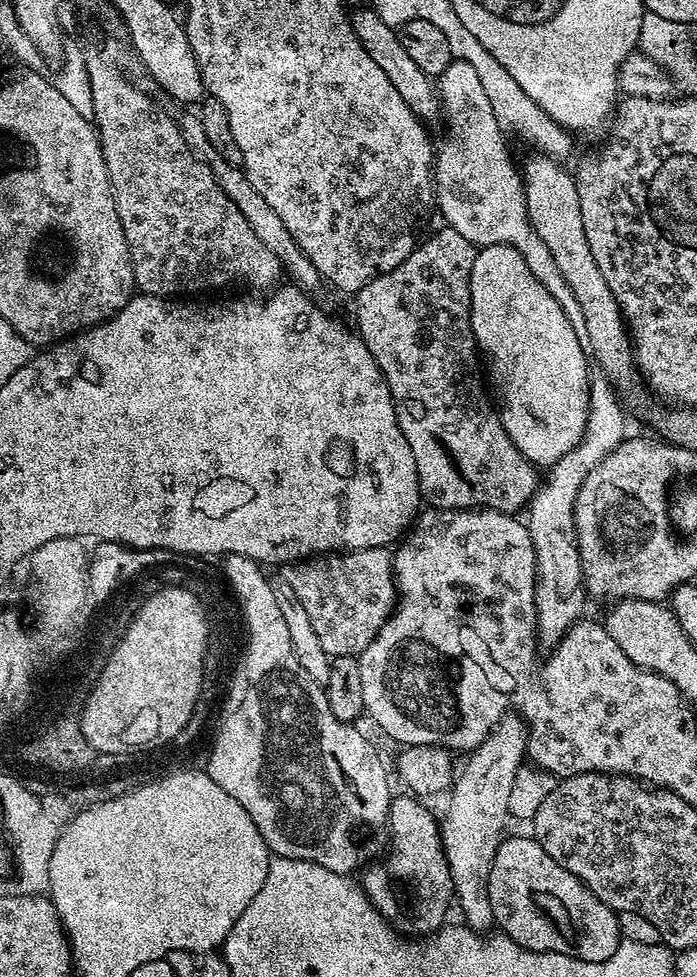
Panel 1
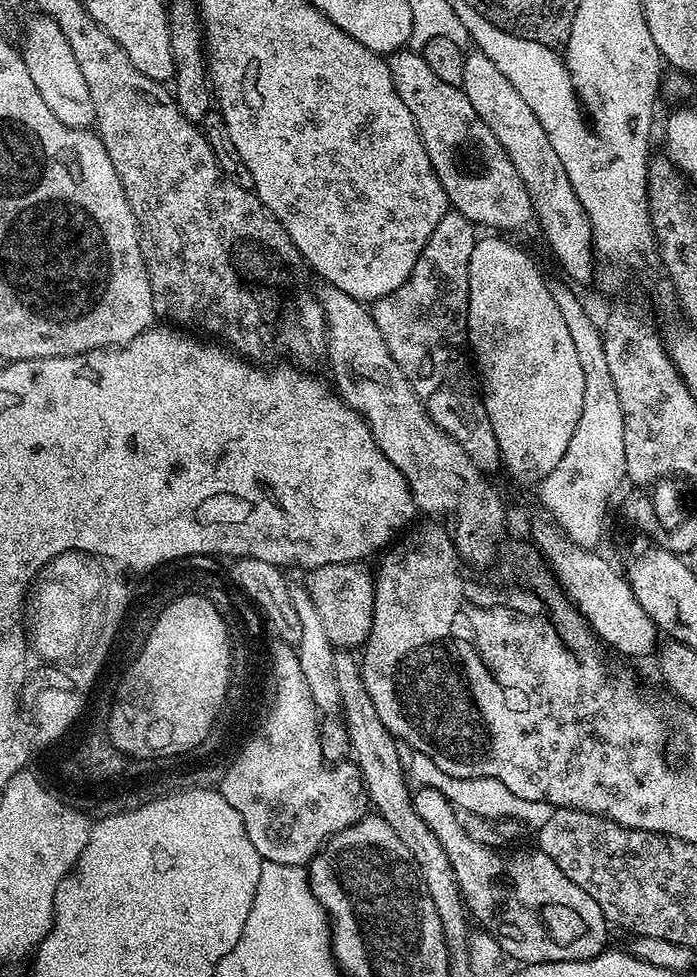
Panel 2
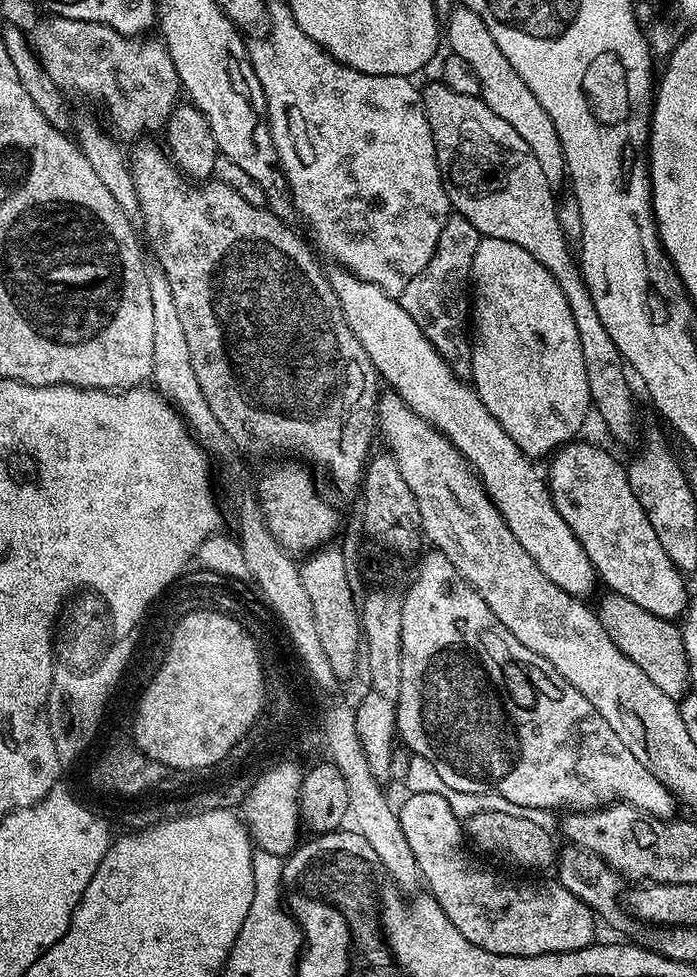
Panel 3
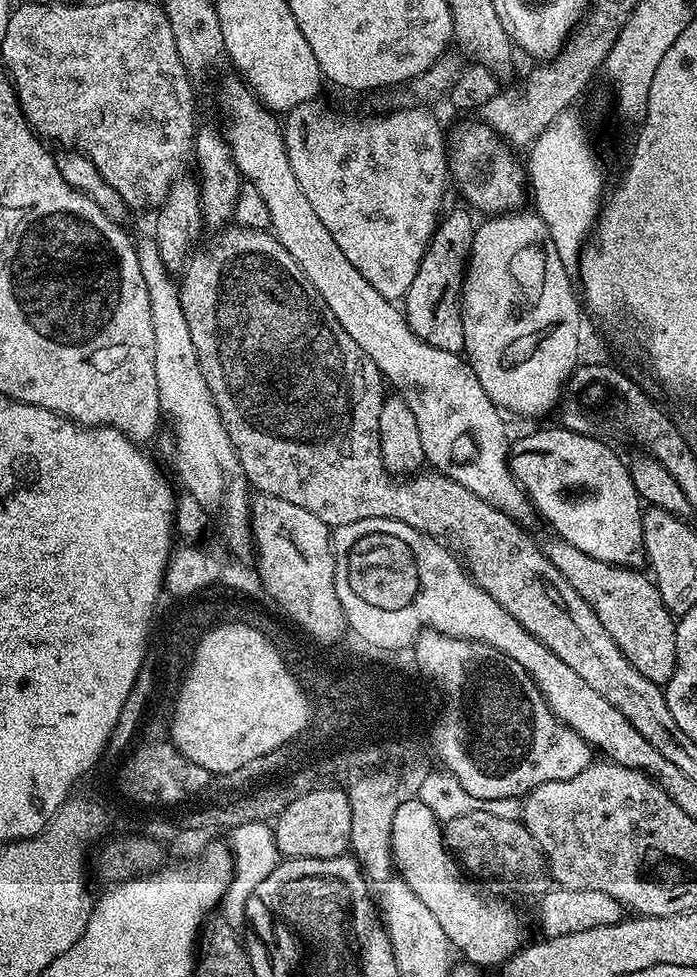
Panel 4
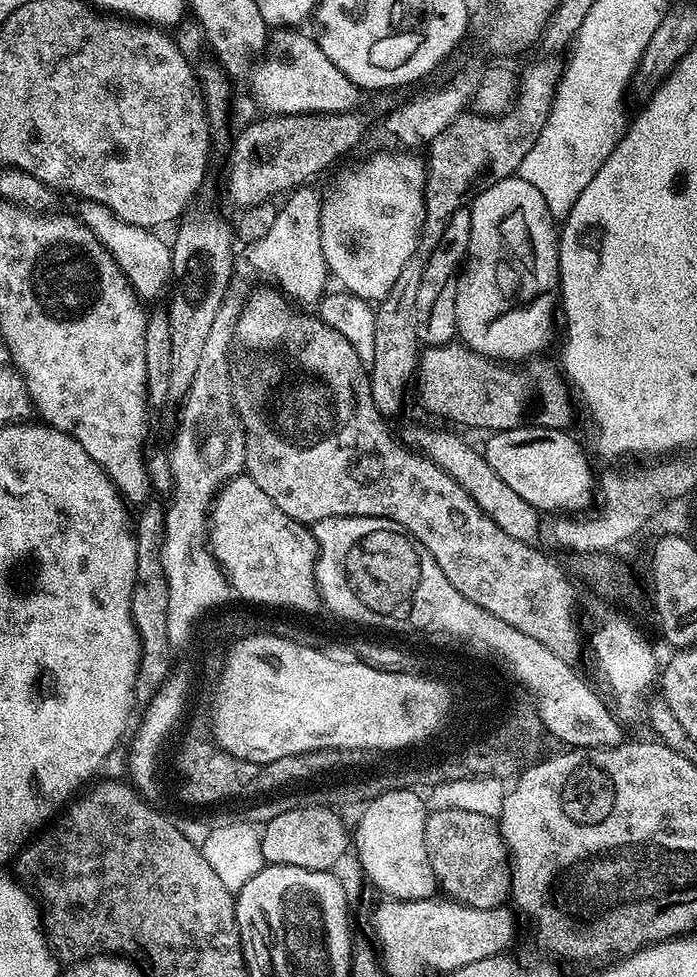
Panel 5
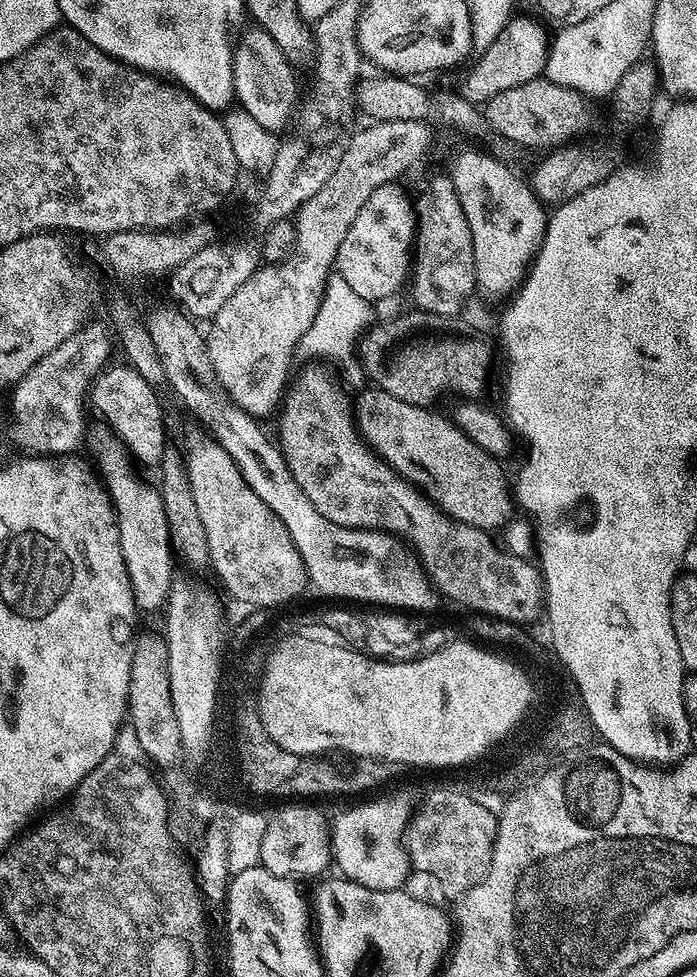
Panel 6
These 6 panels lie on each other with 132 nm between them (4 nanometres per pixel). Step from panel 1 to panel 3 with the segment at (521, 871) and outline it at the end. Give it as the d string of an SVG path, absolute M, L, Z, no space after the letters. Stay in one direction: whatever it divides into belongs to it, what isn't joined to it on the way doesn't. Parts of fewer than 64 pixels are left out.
M423 792L405 797L398 804L400 825L402 834L406 834L406 842L410 842L410 850L414 850L421 881L426 888L428 884L427 891L436 899L446 918L450 918L450 922L454 922L456 929L465 938L470 938L474 946L503 956L537 956L547 952L573 952L579 948L587 948L597 939L596 913L560 883L540 884L537 888L531 888L528 884L511 884L510 881L495 876L490 869L483 868L466 847L466 832L462 822L454 814L454 810L450 810L442 794Z

